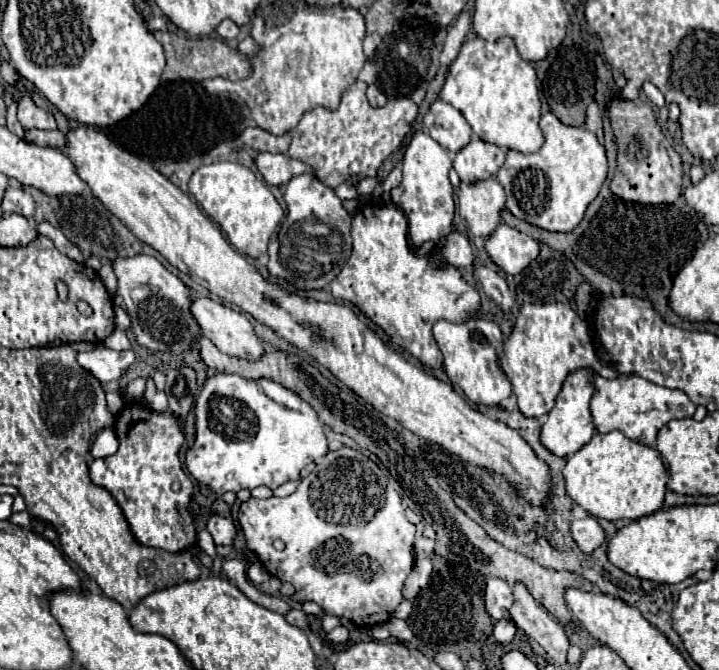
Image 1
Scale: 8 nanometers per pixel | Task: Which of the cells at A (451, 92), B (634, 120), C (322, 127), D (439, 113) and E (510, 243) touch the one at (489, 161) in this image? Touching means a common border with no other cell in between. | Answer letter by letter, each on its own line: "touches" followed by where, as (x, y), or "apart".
A: touches (489, 142)
B: apart
C: apart
D: touches (464, 146)
E: apart

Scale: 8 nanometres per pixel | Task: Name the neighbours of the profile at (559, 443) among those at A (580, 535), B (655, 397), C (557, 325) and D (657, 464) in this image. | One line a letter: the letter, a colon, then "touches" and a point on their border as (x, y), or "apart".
A: apart
B: touches (589, 404)
C: touches (562, 385)
D: touches (581, 446)

